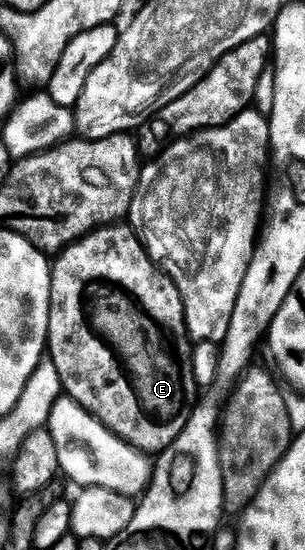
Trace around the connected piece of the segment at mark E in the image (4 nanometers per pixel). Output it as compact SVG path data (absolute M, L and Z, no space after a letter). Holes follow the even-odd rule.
M115 222L94 229L57 253L50 269L48 358L56 366L62 391L69 399L84 406L84 410L93 414L105 428L127 440L132 447L147 454L161 454L165 448L172 446L172 442L176 442L180 430L188 426L199 403L200 389L194 380L190 361L192 344L187 339L186 315L179 288L150 256L142 260L146 249L142 244L134 244L137 237L129 223ZM122 264L144 268L144 278L142 274L128 274L128 282L132 280L134 284L120 286L115 282L114 272L110 272L110 268L122 268ZM153 318L178 336L171 344L166 341L161 326Z

